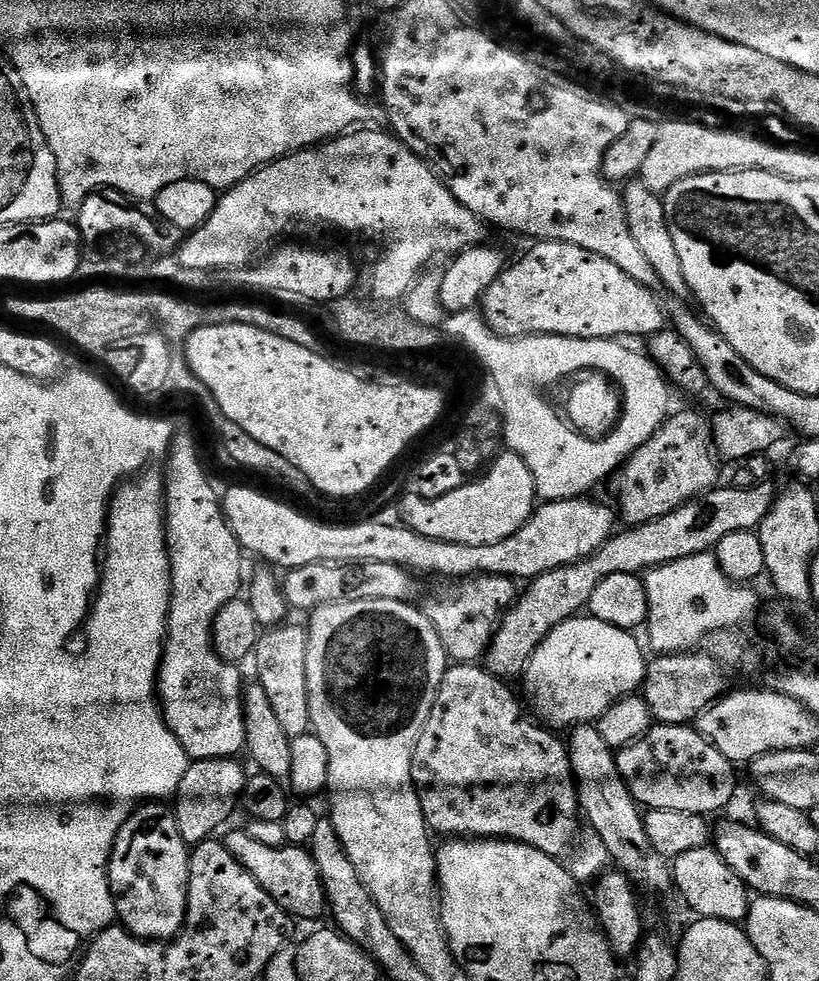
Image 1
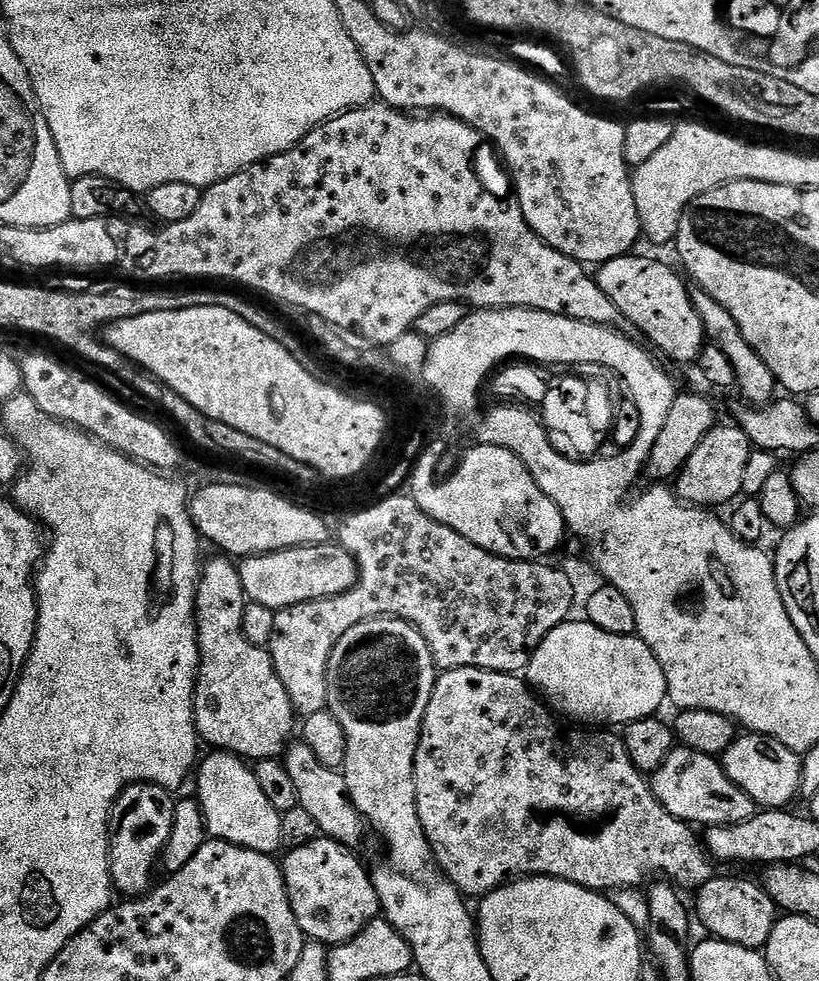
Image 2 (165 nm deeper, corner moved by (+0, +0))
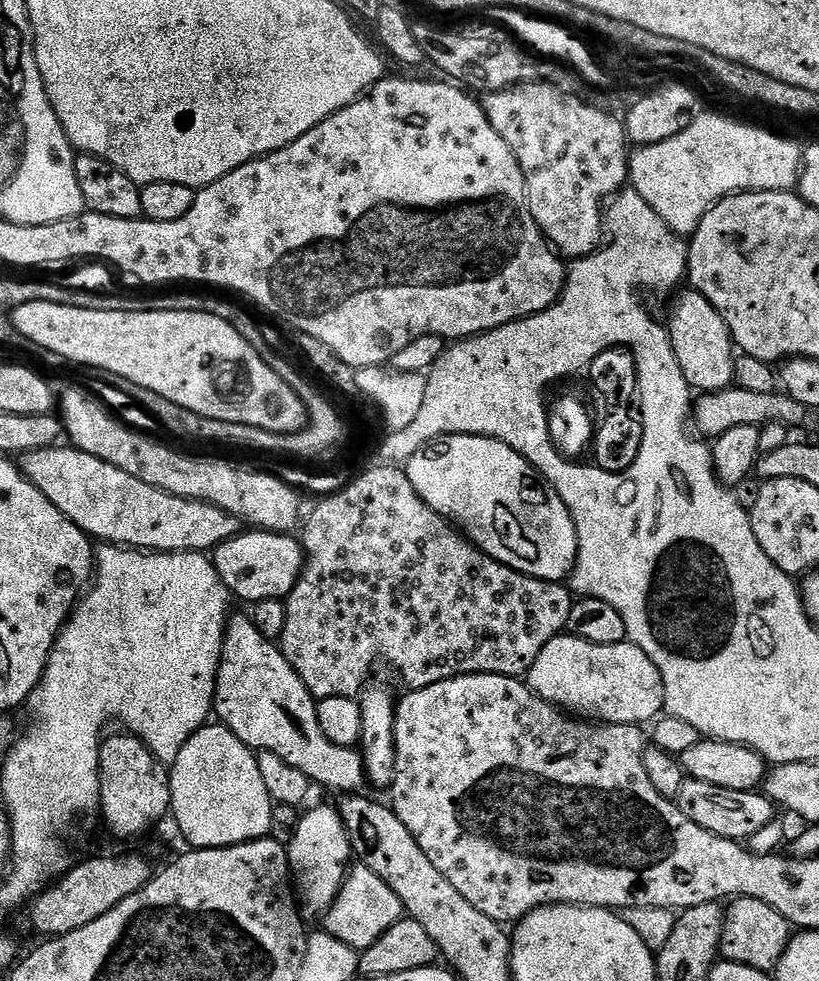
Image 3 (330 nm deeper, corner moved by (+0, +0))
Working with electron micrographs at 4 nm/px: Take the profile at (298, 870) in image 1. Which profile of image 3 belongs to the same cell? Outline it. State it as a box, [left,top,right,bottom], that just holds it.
[322,863,405,950]

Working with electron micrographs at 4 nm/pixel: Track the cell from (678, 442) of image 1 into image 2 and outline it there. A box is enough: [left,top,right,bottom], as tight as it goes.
[674,423,753,510]

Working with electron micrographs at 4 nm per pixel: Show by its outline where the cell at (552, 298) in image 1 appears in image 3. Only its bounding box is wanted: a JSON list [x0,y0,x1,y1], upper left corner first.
[668,291,737,394]

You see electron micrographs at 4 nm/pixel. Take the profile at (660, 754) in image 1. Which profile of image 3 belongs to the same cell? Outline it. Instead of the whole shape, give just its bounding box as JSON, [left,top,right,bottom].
[678,779,777,842]

